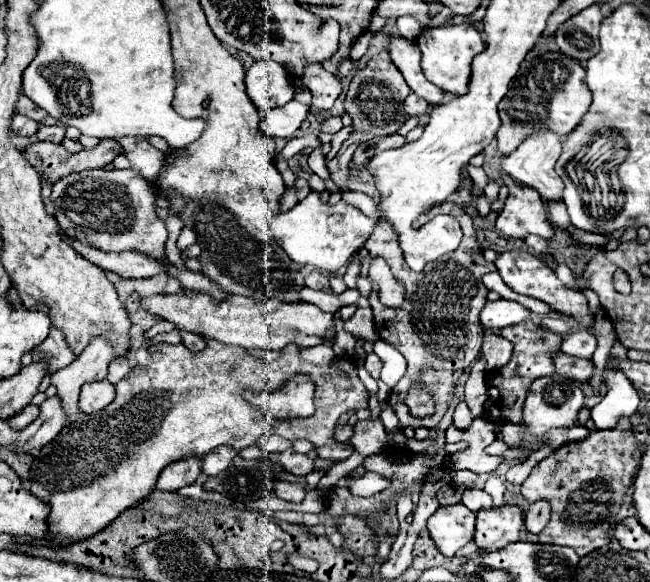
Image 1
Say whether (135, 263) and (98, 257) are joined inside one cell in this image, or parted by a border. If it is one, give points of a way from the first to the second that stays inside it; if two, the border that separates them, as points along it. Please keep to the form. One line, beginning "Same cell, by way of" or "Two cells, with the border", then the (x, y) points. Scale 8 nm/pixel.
Same cell, by way of (116, 263)

